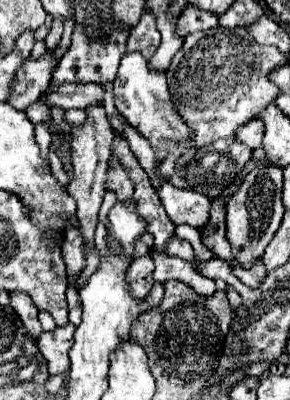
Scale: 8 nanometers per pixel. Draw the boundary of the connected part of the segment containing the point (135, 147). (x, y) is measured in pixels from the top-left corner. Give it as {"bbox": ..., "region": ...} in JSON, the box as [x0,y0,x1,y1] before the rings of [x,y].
{"bbox":[108,113,162,189],"region":[[[118,113],[110,115],[108,119],[110,119],[110,125],[116,127],[116,133],[122,133],[122,135],[126,137],[126,141],[128,141],[132,153],[136,155],[138,163],[140,163],[142,169],[148,173],[152,187],[158,189],[160,183],[162,183],[162,179],[154,179],[154,151],[152,151],[150,143],[146,143],[146,139],[142,139],[142,135],[140,135],[134,127],[130,127],[124,119],[120,119]]]}

